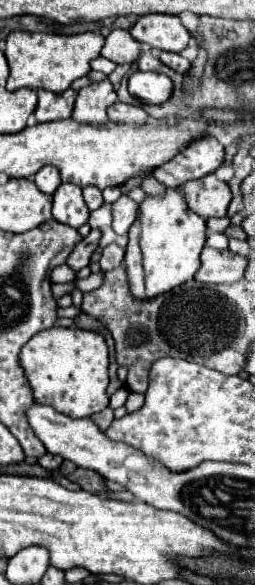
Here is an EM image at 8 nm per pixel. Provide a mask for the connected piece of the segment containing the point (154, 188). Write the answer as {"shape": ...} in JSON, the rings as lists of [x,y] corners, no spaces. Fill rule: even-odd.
{"shape":[[[146,176],[146,178],[144,178],[142,190],[144,190],[146,194],[164,194],[164,192],[166,192],[166,188],[164,188],[158,180],[154,180],[152,176]]]}

